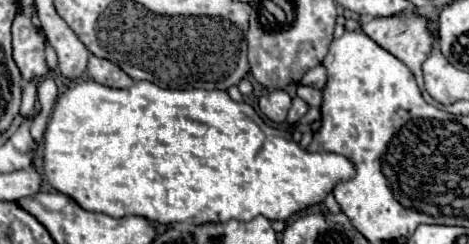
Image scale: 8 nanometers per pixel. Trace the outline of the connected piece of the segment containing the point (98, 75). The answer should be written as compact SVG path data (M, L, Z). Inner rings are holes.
M95 55L89 57L87 71L89 71L89 75L97 83L107 85L107 87L125 89L125 87L131 87L133 85L133 79L127 73L123 73L115 63L111 63L107 59L101 59L101 57L95 57Z

